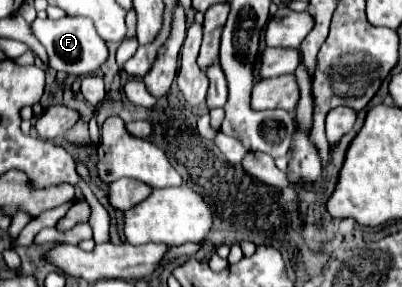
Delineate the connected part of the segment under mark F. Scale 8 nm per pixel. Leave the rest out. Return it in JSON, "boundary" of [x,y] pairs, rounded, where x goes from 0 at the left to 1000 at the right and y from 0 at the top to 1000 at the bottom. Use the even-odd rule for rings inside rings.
{"boundary":[[[154,59],[144,73],[95,66],[75,80],[85,129],[114,164],[124,199],[124,233],[139,247],[164,247],[179,268],[224,261],[249,240],[269,206],[264,143],[239,115],[239,94],[214,59]]]}

